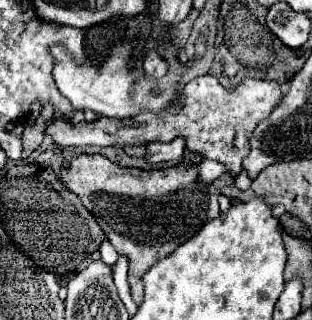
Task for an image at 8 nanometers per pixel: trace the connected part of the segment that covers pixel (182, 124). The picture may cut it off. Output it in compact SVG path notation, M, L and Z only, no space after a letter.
M199 76L185 84L179 96L179 110L177 106L169 106L163 112L145 112L135 116L133 120L105 120L99 118L95 122L83 122L73 126L69 120L55 118L47 124L47 134L59 146L119 146L119 144L145 144L145 142L171 142L175 138L185 140L185 154L211 158L221 162L227 168L227 174L233 178L239 176L243 168L243 160L249 154L249 136L255 126L265 120L273 108L285 96L287 86L275 80L257 80L247 78L235 88L225 88L219 84L215 76Z

